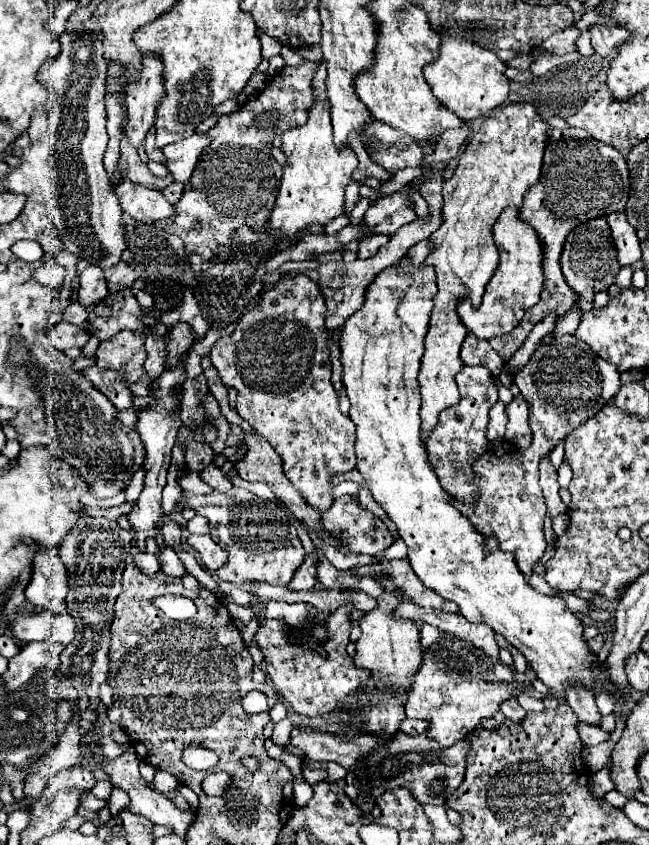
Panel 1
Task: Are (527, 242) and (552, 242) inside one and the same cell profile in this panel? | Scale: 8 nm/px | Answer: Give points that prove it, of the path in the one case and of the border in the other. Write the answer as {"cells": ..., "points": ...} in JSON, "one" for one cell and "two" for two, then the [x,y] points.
{"cells":"two","points":[[541,297],[546,279],[543,269],[544,249],[536,230],[520,218],[519,209]]}

